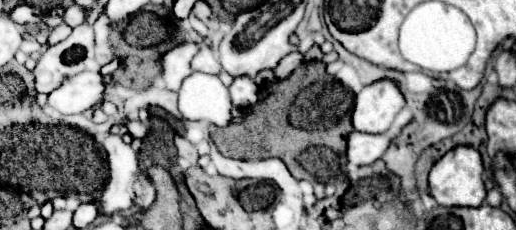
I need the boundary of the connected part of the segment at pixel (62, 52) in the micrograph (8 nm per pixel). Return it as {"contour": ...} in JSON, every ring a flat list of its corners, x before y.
{"contour":[[83,22,75,26,71,36,55,46,47,46,47,50,39,56,35,74,35,88,39,92,39,104,45,106,45,98,53,92,61,82,73,74,79,74,87,68,93,58,93,28]]}

